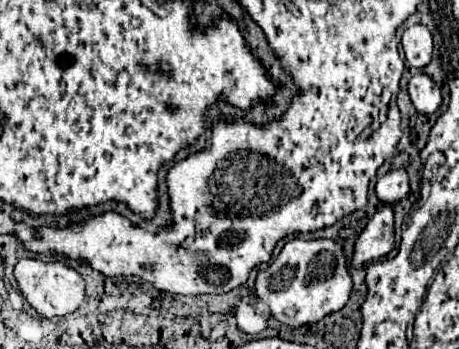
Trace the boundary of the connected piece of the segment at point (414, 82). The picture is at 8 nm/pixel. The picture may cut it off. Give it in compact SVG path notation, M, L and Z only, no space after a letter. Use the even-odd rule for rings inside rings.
M417 73L409 81L409 99L417 113L435 113L441 105L441 89L425 73Z

